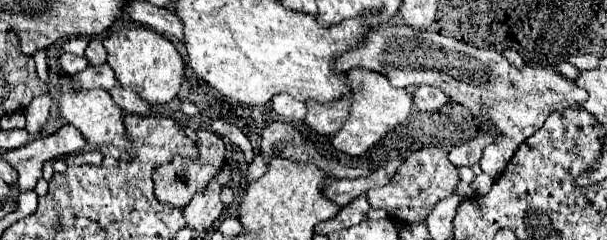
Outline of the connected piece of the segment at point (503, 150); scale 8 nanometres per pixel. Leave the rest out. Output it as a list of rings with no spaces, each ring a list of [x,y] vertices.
[[[386,25],[372,29],[364,43],[358,49],[338,57],[334,67],[338,71],[350,67],[366,67],[378,73],[386,73],[390,85],[394,87],[436,85],[454,101],[468,107],[474,117],[486,115],[486,119],[492,121],[500,131],[496,143],[486,145],[480,159],[482,171],[492,179],[502,175],[516,147],[532,133],[536,133],[550,113],[562,111],[566,107],[578,107],[588,97],[586,89],[566,79],[552,65],[524,63],[522,69],[516,69],[502,53],[492,49],[478,49],[464,41],[408,25]]]

